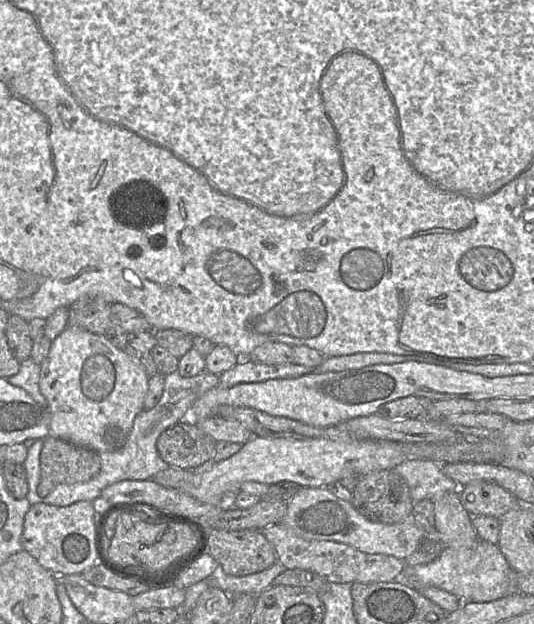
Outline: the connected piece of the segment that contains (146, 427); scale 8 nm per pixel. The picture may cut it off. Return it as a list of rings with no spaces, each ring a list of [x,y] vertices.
[[[177,370],[165,375],[164,388],[159,402],[150,410],[142,410],[135,417],[126,444],[115,452],[98,453],[101,459],[101,469],[99,473],[86,482],[58,485],[46,496],[39,496],[37,493],[37,486],[41,477],[40,453],[43,447],[43,439],[25,440],[23,444],[27,448],[27,456],[23,462],[23,466],[28,482],[26,498],[30,505],[45,503],[54,506],[69,506],[77,501],[93,502],[100,496],[105,487],[113,483],[123,480],[149,480],[157,473],[168,469],[170,466],[162,460],[156,448],[158,437],[168,427],[180,421],[187,420],[188,409],[193,402],[204,392],[217,387],[219,377],[220,375],[213,374],[206,370],[193,377],[183,377]]]

